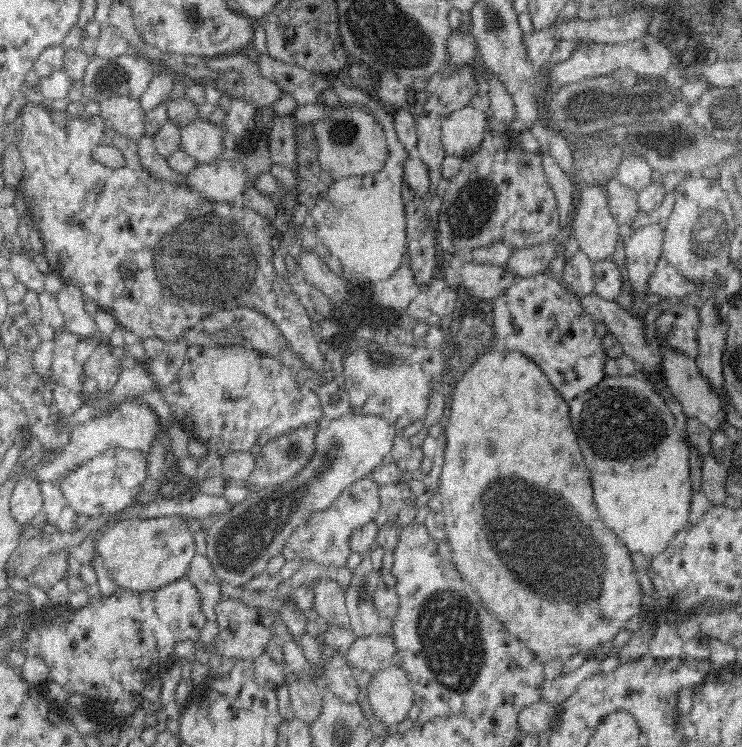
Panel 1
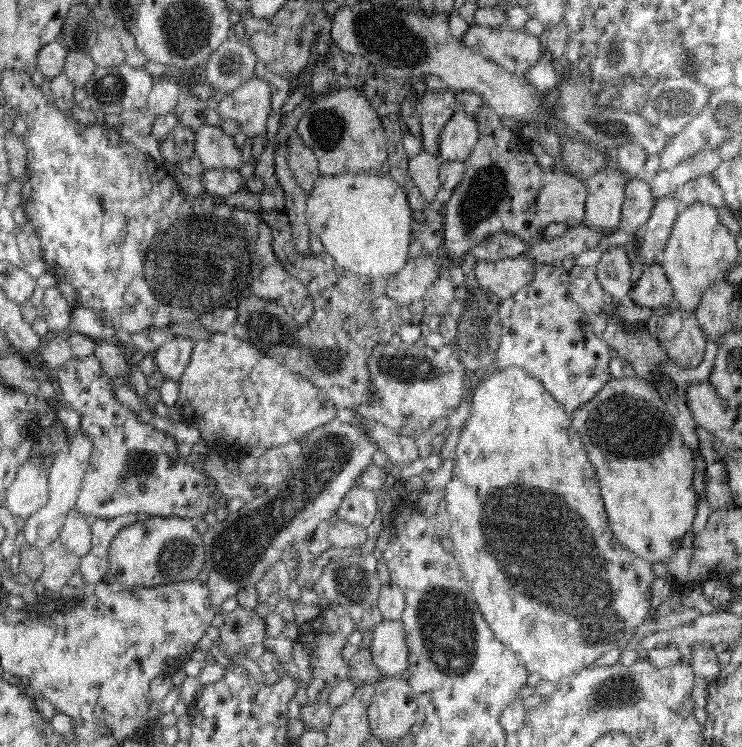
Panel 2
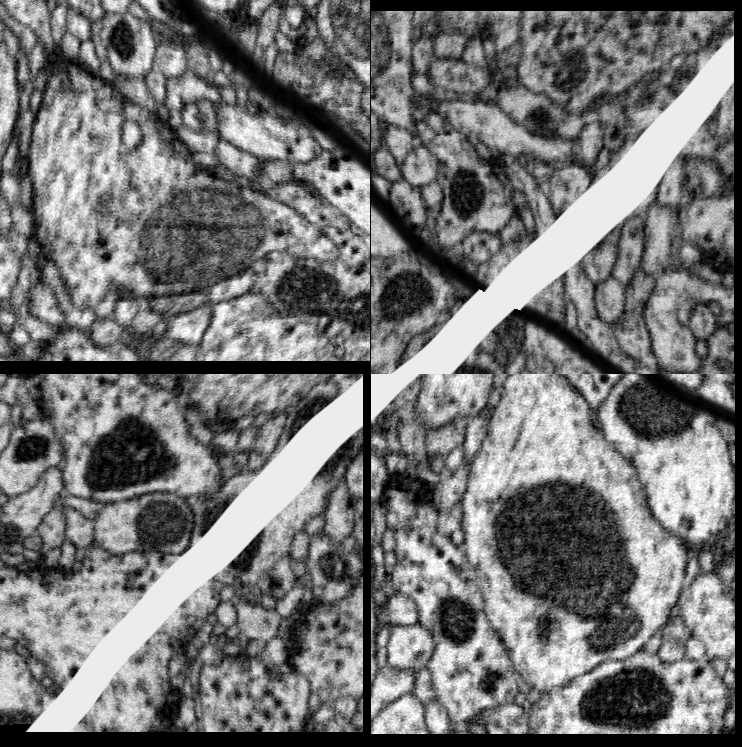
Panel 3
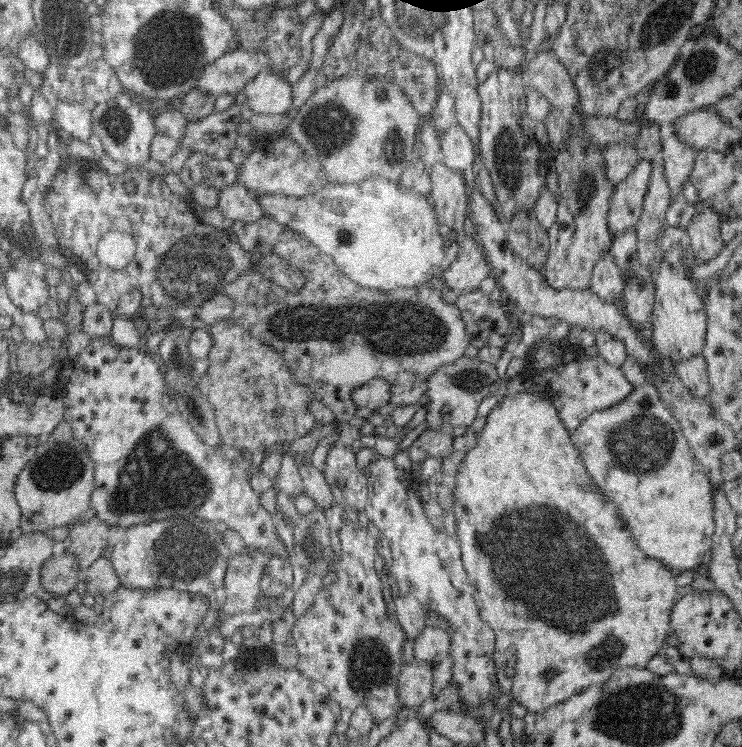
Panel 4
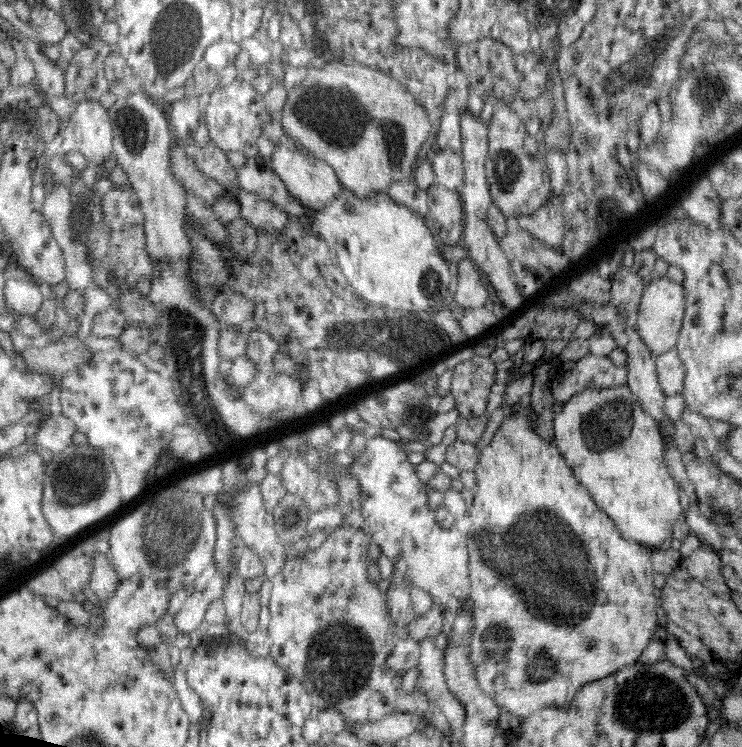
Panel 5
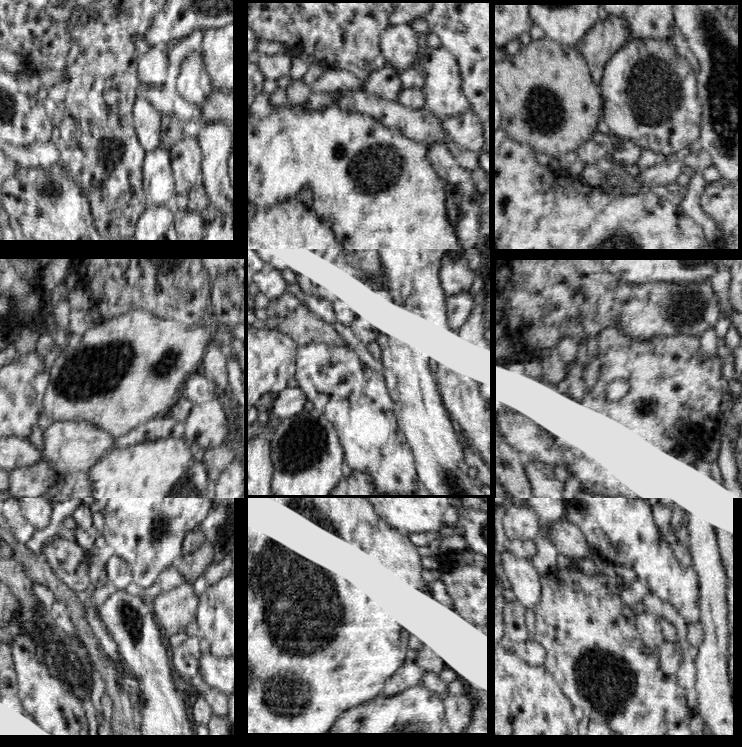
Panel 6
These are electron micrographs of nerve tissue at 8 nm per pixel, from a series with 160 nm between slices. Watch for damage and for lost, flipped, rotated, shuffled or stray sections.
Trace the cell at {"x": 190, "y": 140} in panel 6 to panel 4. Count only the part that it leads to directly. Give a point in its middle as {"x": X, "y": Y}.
{"x": 656, "y": 202}

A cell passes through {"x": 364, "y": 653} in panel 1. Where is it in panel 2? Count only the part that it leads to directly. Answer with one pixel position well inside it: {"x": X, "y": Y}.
{"x": 389, "y": 652}

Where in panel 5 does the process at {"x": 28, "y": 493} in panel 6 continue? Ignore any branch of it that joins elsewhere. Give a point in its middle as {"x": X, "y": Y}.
{"x": 262, "y": 215}

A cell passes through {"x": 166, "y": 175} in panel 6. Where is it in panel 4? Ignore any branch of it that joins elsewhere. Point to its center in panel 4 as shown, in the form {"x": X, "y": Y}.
{"x": 623, "y": 212}

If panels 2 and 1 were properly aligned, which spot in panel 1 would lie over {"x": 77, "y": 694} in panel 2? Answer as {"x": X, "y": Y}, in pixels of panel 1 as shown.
{"x": 77, "y": 694}

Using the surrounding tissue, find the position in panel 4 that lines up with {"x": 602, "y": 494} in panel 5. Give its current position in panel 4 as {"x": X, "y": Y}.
{"x": 632, "y": 514}

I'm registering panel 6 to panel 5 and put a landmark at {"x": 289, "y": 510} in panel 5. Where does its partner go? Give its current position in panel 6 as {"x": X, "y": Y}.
{"x": 529, "y": 543}

